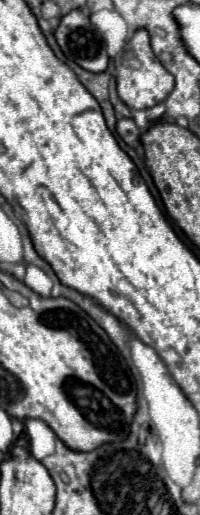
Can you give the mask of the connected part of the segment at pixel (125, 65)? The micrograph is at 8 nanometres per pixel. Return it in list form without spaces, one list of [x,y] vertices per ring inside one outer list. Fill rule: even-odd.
[[[144,28],[134,32],[126,50],[114,58],[114,64],[116,64],[116,72],[118,72],[118,76],[116,76],[118,96],[122,98],[122,102],[128,108],[136,108],[136,110],[152,108],[154,104],[164,102],[174,88],[174,76],[160,64],[160,60],[156,60],[156,56],[152,56],[150,36],[148,36],[148,32],[144,32]]]

